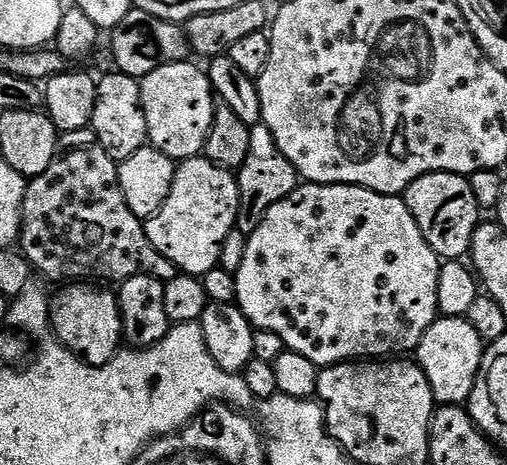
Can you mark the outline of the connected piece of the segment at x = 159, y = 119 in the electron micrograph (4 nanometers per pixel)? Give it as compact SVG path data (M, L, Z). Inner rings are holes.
M185 60L172 65L159 65L139 81L147 140L176 163L203 153L217 104L206 72L191 64L190 60Z

